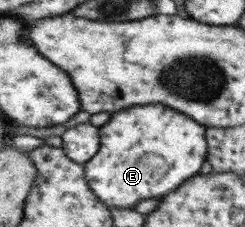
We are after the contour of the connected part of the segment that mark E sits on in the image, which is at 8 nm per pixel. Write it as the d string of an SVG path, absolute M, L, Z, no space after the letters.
M137 106L115 112L99 132L101 148L83 165L85 182L111 208L133 210L141 200L165 196L197 175L207 160L207 127L163 106Z

